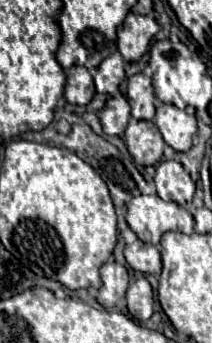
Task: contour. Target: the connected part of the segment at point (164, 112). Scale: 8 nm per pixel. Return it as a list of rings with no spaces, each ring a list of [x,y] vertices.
[[[160,105],[156,109],[154,123],[158,125],[164,141],[174,151],[188,151],[196,133],[196,119],[174,105]]]

